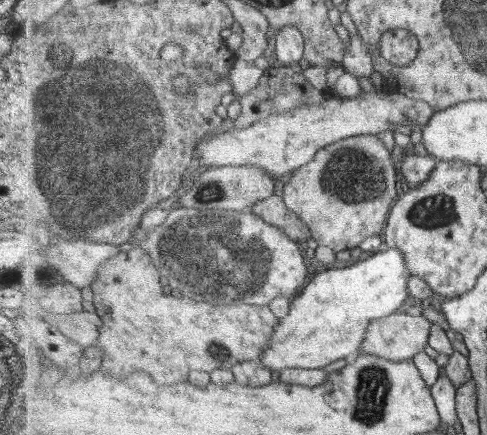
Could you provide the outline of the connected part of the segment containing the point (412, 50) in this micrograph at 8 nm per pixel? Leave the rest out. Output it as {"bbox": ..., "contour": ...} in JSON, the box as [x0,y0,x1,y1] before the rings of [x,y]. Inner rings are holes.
{"bbox":[380,30,419,68],"contour":[[[387,30],[383,33],[380,51],[385,62],[395,68],[410,66],[419,57],[418,38],[408,30]]]}

